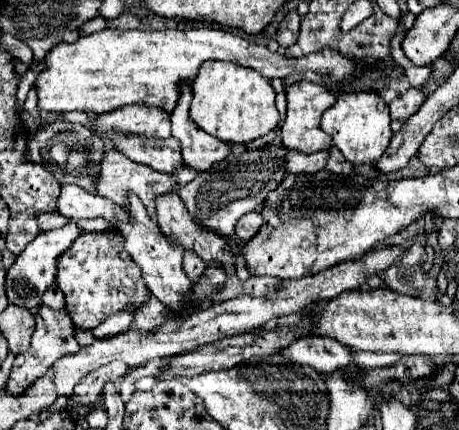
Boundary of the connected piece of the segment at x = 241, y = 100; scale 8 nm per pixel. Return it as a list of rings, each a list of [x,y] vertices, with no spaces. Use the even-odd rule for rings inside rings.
[[[206,61],[192,83],[192,95],[190,121],[198,129],[204,129],[228,145],[246,145],[270,133],[280,123],[280,113],[274,105],[276,93],[254,69],[238,67],[226,61]]]

